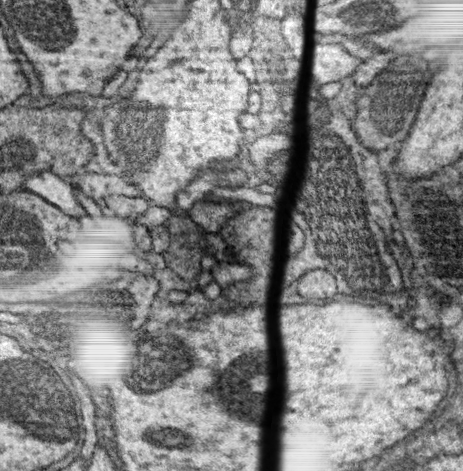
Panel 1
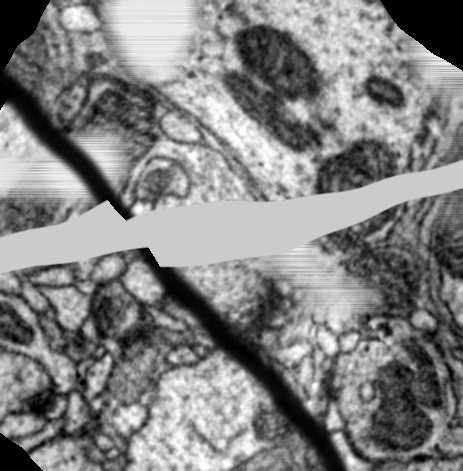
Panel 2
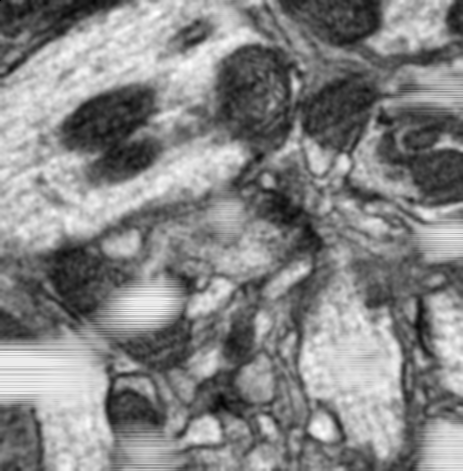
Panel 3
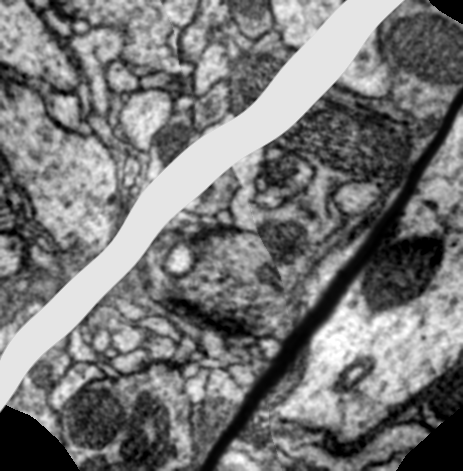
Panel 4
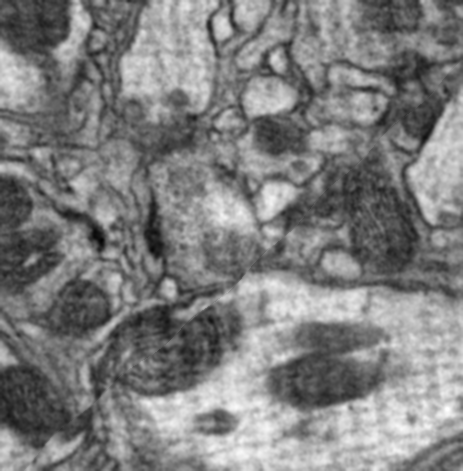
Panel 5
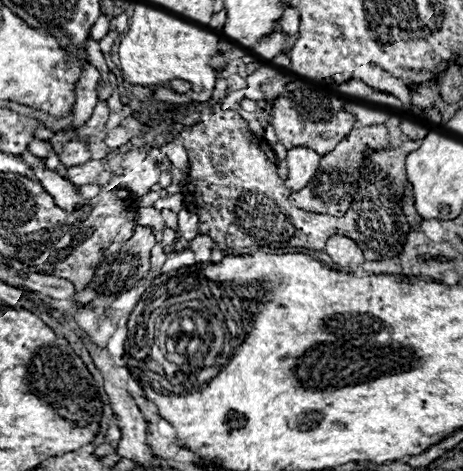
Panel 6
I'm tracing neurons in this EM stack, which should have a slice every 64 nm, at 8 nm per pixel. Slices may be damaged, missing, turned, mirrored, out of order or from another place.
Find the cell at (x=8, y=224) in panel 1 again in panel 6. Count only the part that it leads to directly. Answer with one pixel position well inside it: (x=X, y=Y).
(x=9, y=227)

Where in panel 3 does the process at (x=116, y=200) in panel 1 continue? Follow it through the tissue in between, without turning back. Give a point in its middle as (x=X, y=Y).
(x=375, y=226)

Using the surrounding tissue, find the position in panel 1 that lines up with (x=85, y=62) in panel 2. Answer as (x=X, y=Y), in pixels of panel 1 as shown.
(x=418, y=281)

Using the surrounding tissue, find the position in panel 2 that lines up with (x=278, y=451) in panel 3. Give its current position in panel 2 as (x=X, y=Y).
(x=85, y=391)

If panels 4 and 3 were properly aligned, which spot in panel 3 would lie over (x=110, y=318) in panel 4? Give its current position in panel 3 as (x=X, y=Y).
(x=382, y=248)

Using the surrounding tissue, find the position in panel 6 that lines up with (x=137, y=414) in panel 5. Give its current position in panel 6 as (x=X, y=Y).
(x=155, y=418)

